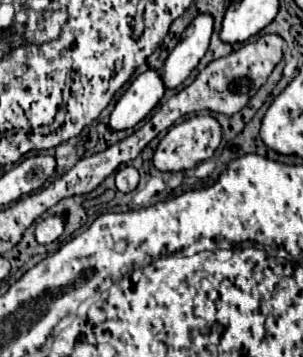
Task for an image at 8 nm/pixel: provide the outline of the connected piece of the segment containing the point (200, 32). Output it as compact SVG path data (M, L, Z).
M198 15L186 27L186 31L180 37L180 43L166 57L162 67L162 81L166 89L176 89L178 85L182 85L190 71L204 57L212 35L212 25L214 21L210 15Z

